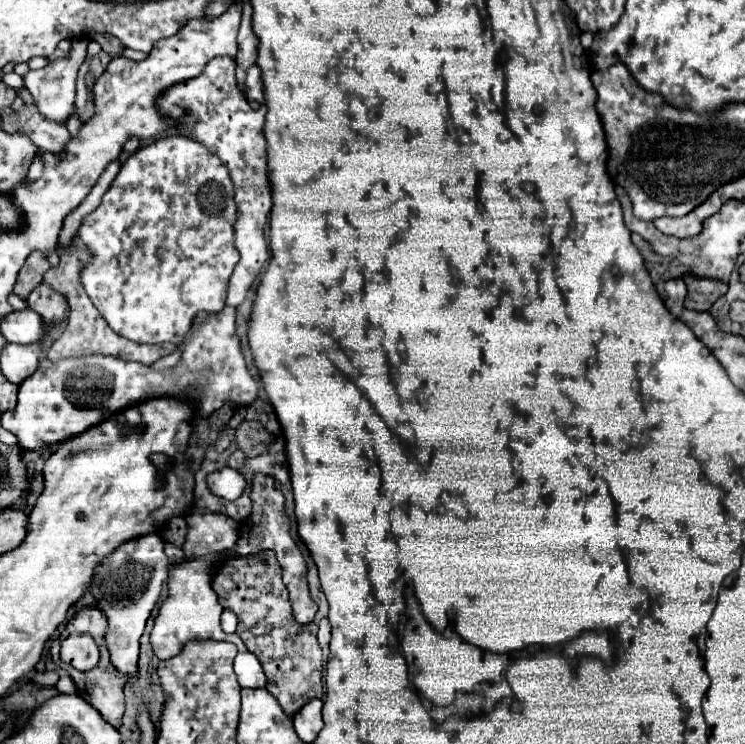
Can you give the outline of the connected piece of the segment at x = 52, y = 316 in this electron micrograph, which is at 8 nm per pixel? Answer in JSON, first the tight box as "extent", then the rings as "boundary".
{"extent":[27,282,69,328],"boundary":[[[41,282],[29,294],[27,302],[29,302],[31,310],[39,312],[45,318],[45,322],[47,322],[49,328],[53,328],[59,320],[63,320],[65,314],[67,314],[67,310],[69,310],[65,296],[59,294],[59,292],[55,292],[47,282]]]}

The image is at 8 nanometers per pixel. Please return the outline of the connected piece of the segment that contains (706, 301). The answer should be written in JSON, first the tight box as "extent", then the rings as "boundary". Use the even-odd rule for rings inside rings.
{"extent":[685,274,727,312],"boundary":[[[685,274],[685,284],[687,284],[687,298],[685,298],[685,306],[689,310],[697,310],[697,312],[705,312],[713,306],[713,302],[717,298],[723,296],[723,292],[727,292],[727,282],[721,280],[709,280],[709,278],[697,278],[693,274]]]}

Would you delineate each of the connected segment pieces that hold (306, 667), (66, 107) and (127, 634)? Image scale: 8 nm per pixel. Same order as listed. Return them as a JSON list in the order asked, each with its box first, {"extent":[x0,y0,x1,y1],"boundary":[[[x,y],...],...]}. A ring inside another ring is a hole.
[{"extent":[213,550,323,714],"boundary":[[[265,550],[257,556],[227,556],[219,566],[213,578],[213,590],[219,596],[219,604],[237,616],[237,634],[245,642],[247,650],[253,652],[265,674],[267,674],[267,690],[279,700],[285,714],[295,714],[309,700],[323,698],[323,658],[321,646],[317,642],[317,624],[301,626],[293,622],[289,592],[281,580],[281,566],[275,558],[275,552]]]},{"extent":[23,38,89,124],"boundary":[[[75,38],[71,44],[71,52],[65,58],[57,58],[49,62],[43,70],[29,70],[23,76],[25,88],[31,92],[35,106],[49,122],[65,124],[65,120],[75,112],[75,80],[77,80],[79,66],[87,58],[87,44],[89,44],[87,38]]]},{"extent":[89,534,169,682],"boundary":[[[145,534],[123,542],[113,554],[107,554],[93,574],[89,592],[95,598],[95,606],[107,616],[105,644],[109,648],[111,662],[121,670],[129,682],[137,680],[137,660],[139,660],[139,638],[143,634],[145,622],[159,600],[161,586],[167,580],[169,560],[163,552],[163,538],[159,534]]]}]

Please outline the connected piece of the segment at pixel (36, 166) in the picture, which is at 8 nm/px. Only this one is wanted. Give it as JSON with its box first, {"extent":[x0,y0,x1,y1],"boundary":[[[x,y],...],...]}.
{"extent":[27,151,43,182],"boundary":[[[38,151],[35,158],[33,159],[33,162],[31,163],[31,166],[29,167],[29,170],[27,173],[27,178],[28,178],[29,182],[31,182],[31,180],[36,180],[43,173],[42,156],[43,156],[43,153]]]}

